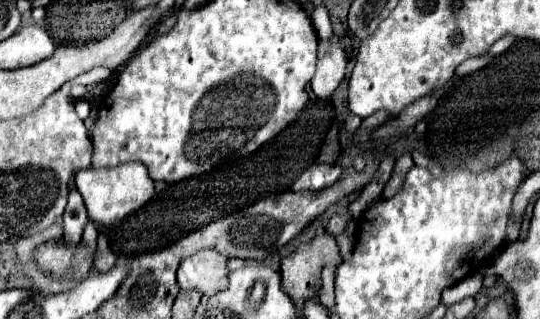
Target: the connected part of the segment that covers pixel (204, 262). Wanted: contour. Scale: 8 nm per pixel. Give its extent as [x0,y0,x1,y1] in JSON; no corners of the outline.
[178,249,228,295]

